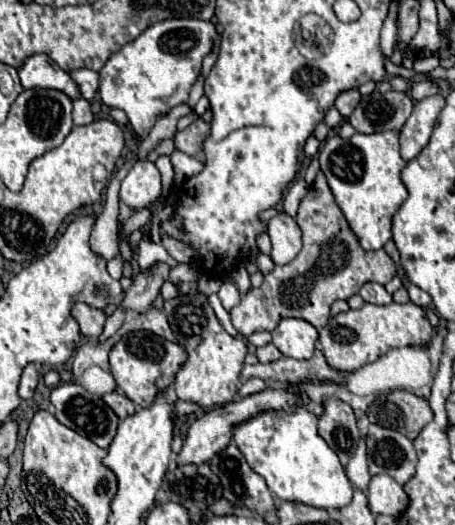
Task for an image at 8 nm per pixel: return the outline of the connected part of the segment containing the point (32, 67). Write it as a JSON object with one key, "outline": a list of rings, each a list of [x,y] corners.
{"outline":[[[35,54],[19,68],[23,88],[53,88],[67,94],[71,100],[81,98],[81,92],[73,78],[61,70],[47,54]]]}

